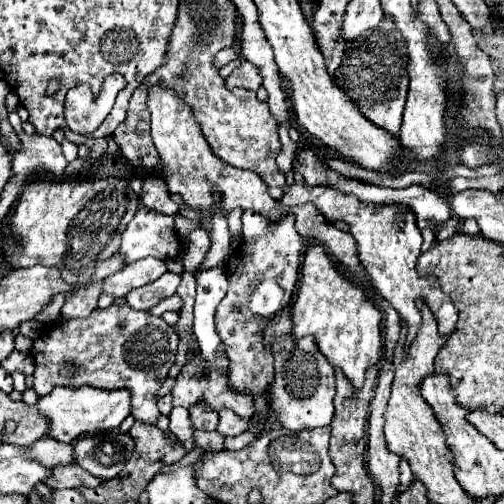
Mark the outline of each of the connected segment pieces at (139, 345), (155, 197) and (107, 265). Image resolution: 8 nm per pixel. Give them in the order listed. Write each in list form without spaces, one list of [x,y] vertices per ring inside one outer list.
[[[113,304],[105,310],[97,308],[89,318],[75,318],[63,326],[51,326],[35,340],[31,350],[35,358],[33,386],[39,396],[49,394],[55,386],[75,388],[89,384],[105,390],[127,388],[133,396],[133,416],[145,424],[155,424],[161,416],[155,394],[175,362],[177,344],[179,336],[175,328],[163,318],[133,310],[127,304]]]
[[[151,176],[143,182],[143,188],[141,188],[141,202],[151,208],[151,210],[157,210],[161,214],[177,214],[179,212],[179,206],[171,200],[169,196],[169,190],[167,190],[167,184],[161,176]]]
[[[115,254],[115,256],[111,256],[111,258],[107,258],[103,264],[99,264],[99,268],[95,270],[95,276],[91,278],[91,282],[97,282],[97,280],[103,280],[105,276],[109,276],[109,274],[113,274],[113,272],[117,272],[117,270],[121,270],[125,266],[125,260],[123,260],[123,254]]]

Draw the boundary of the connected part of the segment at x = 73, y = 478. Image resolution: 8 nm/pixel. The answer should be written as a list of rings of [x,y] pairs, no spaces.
[[[67,464],[63,468],[51,468],[51,476],[45,480],[45,484],[53,490],[63,490],[63,488],[79,488],[79,486],[87,486],[87,488],[97,488],[103,480],[99,480],[97,476],[91,476],[89,472],[85,472],[83,468],[79,468],[77,464]]]

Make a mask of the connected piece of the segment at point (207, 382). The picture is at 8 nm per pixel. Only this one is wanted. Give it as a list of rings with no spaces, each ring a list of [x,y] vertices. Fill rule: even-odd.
[[[193,344],[193,348],[187,352],[187,362],[181,368],[181,374],[175,380],[175,386],[171,390],[173,406],[189,408],[193,404],[203,402],[203,404],[211,406],[211,410],[229,408],[243,420],[251,420],[251,416],[255,414],[253,396],[249,392],[235,392],[235,388],[227,388],[227,364],[229,364],[229,360],[227,360],[227,354],[223,352],[223,344],[219,344],[219,356],[215,356],[215,364],[207,364],[207,360],[203,360],[203,356],[199,356],[199,346]],[[205,372],[209,372],[209,378],[205,376]]]

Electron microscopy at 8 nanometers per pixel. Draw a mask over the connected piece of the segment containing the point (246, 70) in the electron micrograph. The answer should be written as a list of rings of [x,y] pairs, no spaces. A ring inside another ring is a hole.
[[[243,60],[243,62],[239,64],[239,68],[235,68],[235,70],[227,76],[225,84],[227,84],[227,88],[247,88],[247,90],[259,90],[263,82],[261,82],[259,70],[257,70],[251,62]]]

